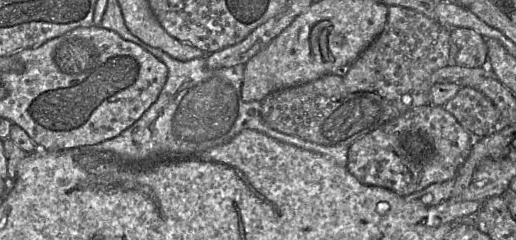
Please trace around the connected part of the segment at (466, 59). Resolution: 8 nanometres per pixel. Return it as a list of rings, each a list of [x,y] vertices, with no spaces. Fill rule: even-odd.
[[[450,28],[450,59],[464,67],[487,67],[486,38],[469,28]]]

